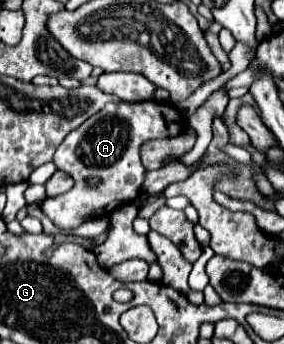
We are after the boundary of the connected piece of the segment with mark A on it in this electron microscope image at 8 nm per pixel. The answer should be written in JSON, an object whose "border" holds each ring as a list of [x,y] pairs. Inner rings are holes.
{"border":[[[143,101],[143,103],[109,103],[97,117],[89,117],[83,125],[71,131],[57,147],[53,163],[59,171],[73,177],[75,185],[59,197],[51,197],[41,205],[41,211],[65,229],[79,227],[81,223],[109,215],[121,203],[131,203],[141,189],[145,169],[141,165],[139,147],[143,141],[173,137],[183,131],[183,117],[171,103]],[[97,177],[99,185],[91,187],[87,179]]]}

